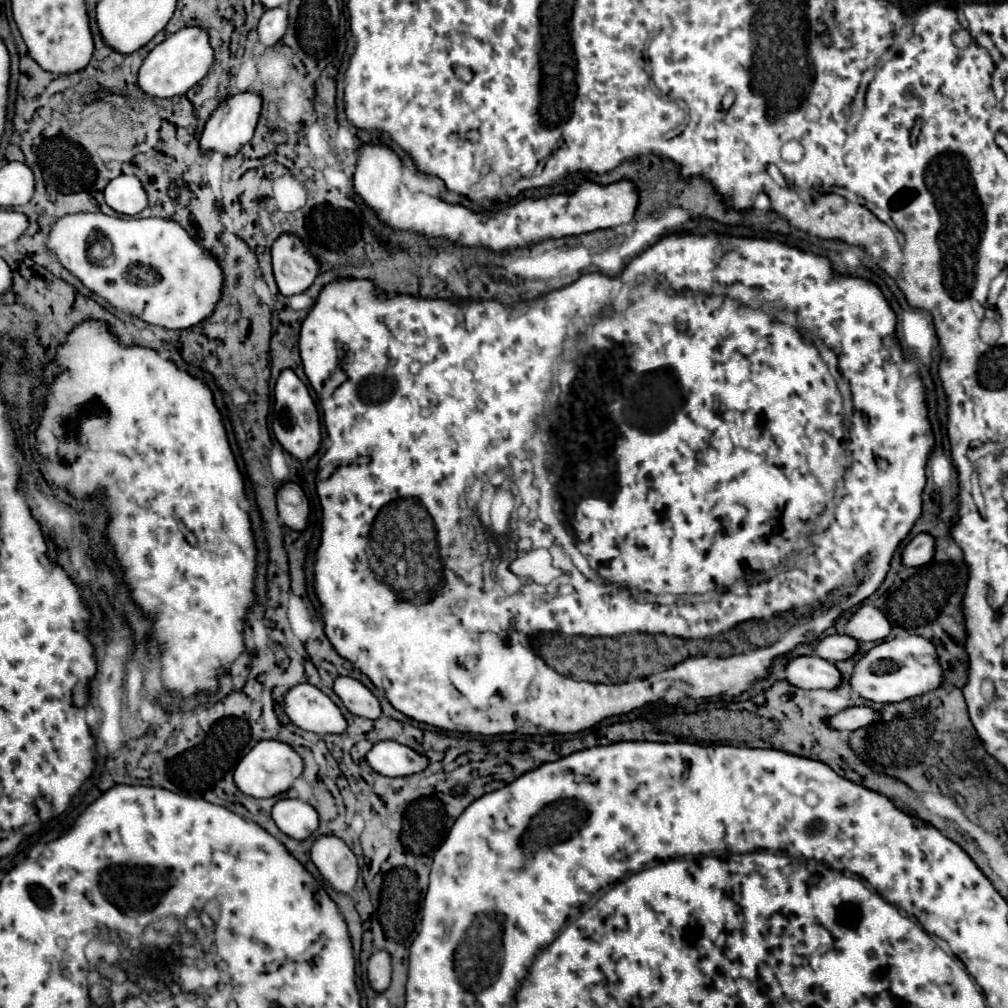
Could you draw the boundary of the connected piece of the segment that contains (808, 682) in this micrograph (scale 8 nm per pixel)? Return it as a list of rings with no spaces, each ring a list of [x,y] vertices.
[[[799,656],[785,664],[785,678],[797,688],[837,688],[841,672],[819,656]]]

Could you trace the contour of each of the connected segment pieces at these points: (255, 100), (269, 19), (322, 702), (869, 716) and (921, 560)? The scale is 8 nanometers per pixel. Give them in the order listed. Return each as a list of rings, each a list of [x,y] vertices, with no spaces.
[[[245,92],[245,94],[237,94],[229,100],[225,100],[209,118],[203,134],[201,134],[201,150],[203,152],[219,152],[223,156],[235,156],[253,136],[253,130],[257,126],[259,120],[259,112],[261,112],[261,98],[257,94]]]
[[[273,8],[273,10],[263,12],[259,26],[257,26],[257,34],[265,46],[275,46],[283,38],[285,30],[287,30],[287,10],[285,8]]]
[[[297,684],[283,696],[291,724],[315,734],[341,734],[347,722],[341,710],[313,684]]]
[[[859,706],[859,708],[847,708],[843,712],[837,712],[825,720],[825,724],[833,730],[857,730],[863,726],[869,726],[871,722],[879,720],[879,714],[869,708],[869,706]]]
[[[917,534],[905,548],[901,556],[903,566],[923,566],[933,558],[933,538],[929,534]]]

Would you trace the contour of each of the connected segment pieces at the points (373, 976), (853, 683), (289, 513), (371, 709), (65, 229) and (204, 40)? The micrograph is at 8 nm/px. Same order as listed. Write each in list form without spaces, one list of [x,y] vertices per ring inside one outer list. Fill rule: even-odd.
[[[377,950],[367,964],[367,976],[369,984],[377,992],[385,992],[391,982],[391,958],[385,950]]]
[[[921,636],[891,638],[873,646],[867,654],[857,656],[853,674],[849,678],[851,694],[879,704],[893,704],[905,698],[925,694],[929,690],[939,688],[941,682],[943,682],[943,672],[937,662],[935,648],[929,640]]]
[[[285,482],[277,490],[277,508],[281,520],[293,528],[293,530],[303,530],[307,526],[309,518],[309,502],[305,498],[305,492],[301,490],[299,484],[295,482]]]
[[[339,676],[333,682],[333,692],[341,698],[341,702],[351,714],[361,718],[371,718],[371,720],[377,720],[381,716],[381,706],[377,698],[361,682]]]
[[[103,212],[65,214],[55,220],[55,224],[51,224],[51,230],[47,234],[47,248],[63,264],[63,268],[67,268],[75,278],[79,278],[81,284],[93,294],[107,300],[115,310],[127,312],[147,324],[165,330],[183,330],[199,324],[201,320],[211,316],[215,304],[221,298],[223,270],[217,260],[207,250],[197,246],[177,222],[167,218],[119,218],[107,216]],[[97,240],[107,240],[111,244],[111,264],[99,264],[91,260],[89,250]]]
[[[183,28],[167,36],[147,54],[137,74],[137,86],[143,94],[153,98],[181,96],[209,72],[211,64],[213,64],[213,50],[209,46],[207,32],[203,28]]]

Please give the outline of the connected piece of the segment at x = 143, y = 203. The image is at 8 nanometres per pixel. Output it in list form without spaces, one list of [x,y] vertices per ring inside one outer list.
[[[121,174],[107,184],[105,202],[119,214],[135,216],[148,206],[148,195],[137,176]]]

